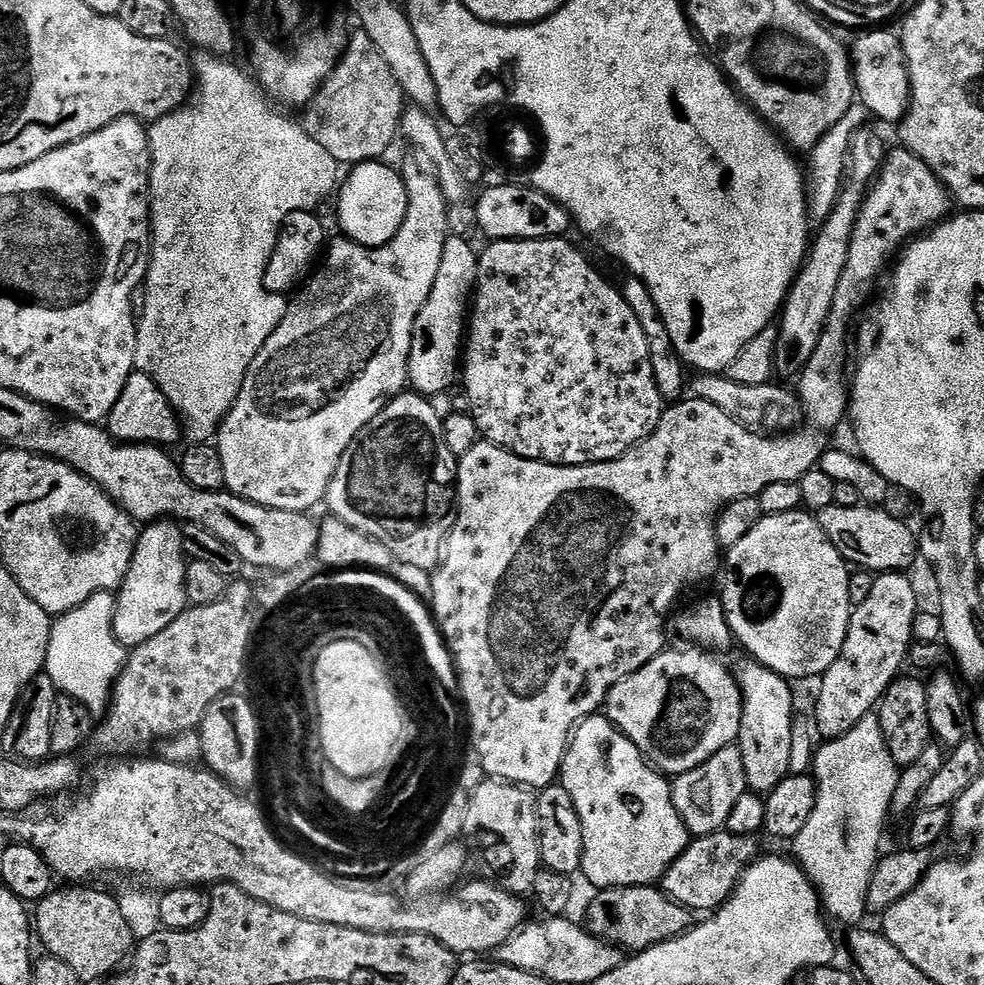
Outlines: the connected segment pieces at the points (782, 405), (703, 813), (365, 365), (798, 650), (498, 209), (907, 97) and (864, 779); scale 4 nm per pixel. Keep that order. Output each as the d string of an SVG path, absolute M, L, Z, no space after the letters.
M696 374L690 380L690 392L695 399L710 402L718 406L722 414L730 414L746 430L759 436L779 436L787 434L797 427L802 420L802 409L795 391L783 388L777 382L762 386L742 386L742 382L729 380L724 374Z
M736 744L718 750L718 754L702 762L702 766L675 777L671 785L674 806L693 837L709 836L721 831L727 825L730 810L738 806L738 798L749 791L746 770L742 766L742 754Z
M408 160L404 164L404 168L402 167L408 205L406 206L406 218L395 238L388 244L383 244L381 248L367 248L361 244L355 244L354 241L347 238L339 238L340 240L334 241L333 244L331 241L327 245L326 255L323 257L323 260L325 259L324 265L322 265L323 260L319 265L318 271L320 270L320 273L317 274L316 272L291 297L278 330L274 330L274 334L270 334L270 338L266 338L266 346L262 346L262 350L258 350L258 358L254 358L254 362L250 362L250 370L242 382L242 390L238 394L234 406L228 411L228 416L221 422L219 432L214 437L216 449L222 458L222 470L226 473L224 488L234 493L238 498L274 510L303 513L312 510L308 508L314 507L319 500L321 503L327 497L330 482L334 478L342 454L348 449L350 442L354 442L358 433L385 408L388 401L393 400L394 397L409 387L408 359L410 358L410 342L414 334L414 322L418 318L422 306L426 306L426 302L430 298L430 290L434 290L434 282L438 278L438 270L444 261L444 247L450 232L448 229L450 201L440 189L437 173L435 171L427 172L419 164L421 161L416 160Z
M804 511L761 515L754 530L750 530L742 542L727 549L722 564L724 589L718 592L735 643L741 644L751 659L789 682L808 680L811 676L819 678L834 666L838 654L842 654L853 609L849 595L848 561L832 545L830 538L826 538L819 519Z
M515 182L488 188L476 200L476 224L493 240L555 240L569 235L574 221L554 198Z
M868 30L856 40L856 45L850 48L850 63L852 76L856 80L856 94L859 103L873 117L892 126L899 125L912 102L912 91L908 81L908 67L904 58L904 51L900 45L899 35L895 31Z
M874 714L862 718L862 722L854 726L854 730L821 745L816 752L816 761L812 764L813 770L811 769L816 781L814 810L806 826L802 826L795 840L791 841L790 848L793 852L791 855L800 865L800 869L811 878L820 896L823 911L829 917L832 915L840 924L860 926L865 923L864 916L866 917L868 912L870 878L882 855L880 839L884 836L884 819L889 819L900 772L890 758L890 750L884 741L880 719Z

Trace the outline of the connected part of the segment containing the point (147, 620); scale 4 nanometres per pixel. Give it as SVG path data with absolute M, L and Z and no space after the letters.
M171 519L158 520L136 538L134 558L130 570L116 596L116 613L112 629L118 642L126 650L150 642L154 634L162 634L174 618L178 618L189 607L186 594L186 570L189 559L182 550L182 527Z

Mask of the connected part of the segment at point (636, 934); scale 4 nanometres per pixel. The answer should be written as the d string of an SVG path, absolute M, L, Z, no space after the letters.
M639 884L625 888L605 888L588 904L589 932L628 954L645 952L667 940L684 935L693 927L693 912L674 902L659 887Z

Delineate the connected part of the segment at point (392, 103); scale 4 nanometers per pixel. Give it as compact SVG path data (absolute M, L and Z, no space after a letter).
M363 30L347 37L336 69L303 109L304 129L342 166L380 160L401 135L406 99L386 59Z

